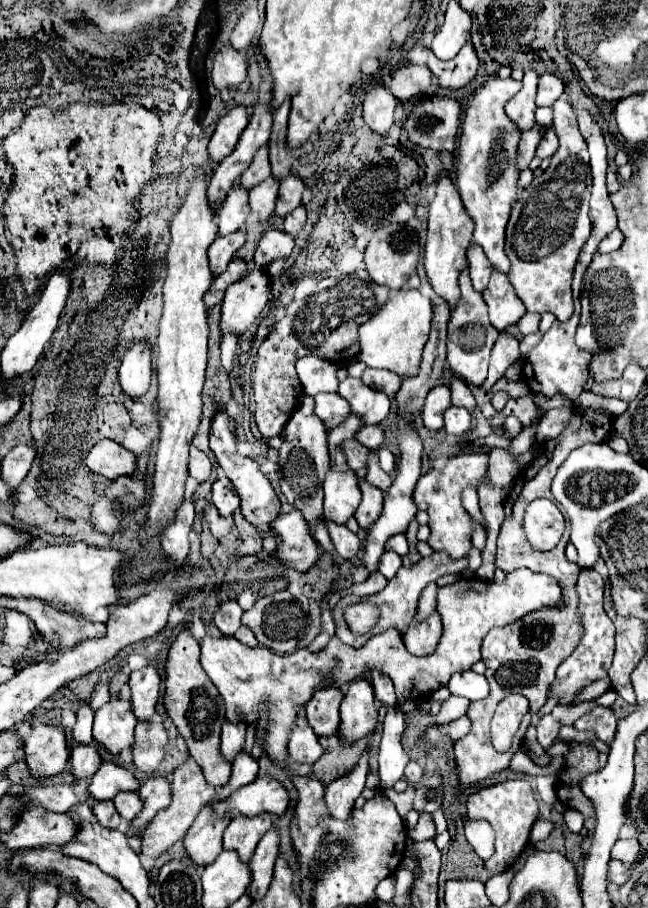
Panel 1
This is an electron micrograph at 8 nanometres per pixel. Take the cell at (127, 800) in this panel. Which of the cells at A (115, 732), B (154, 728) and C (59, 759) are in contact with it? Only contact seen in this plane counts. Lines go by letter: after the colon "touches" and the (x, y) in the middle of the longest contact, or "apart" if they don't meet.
A: apart
B: apart
C: apart

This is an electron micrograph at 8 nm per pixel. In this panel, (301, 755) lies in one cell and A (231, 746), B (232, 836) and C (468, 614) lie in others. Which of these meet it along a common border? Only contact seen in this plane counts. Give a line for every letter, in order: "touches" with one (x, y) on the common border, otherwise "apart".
A: apart
B: apart
C: touches (287, 744)

